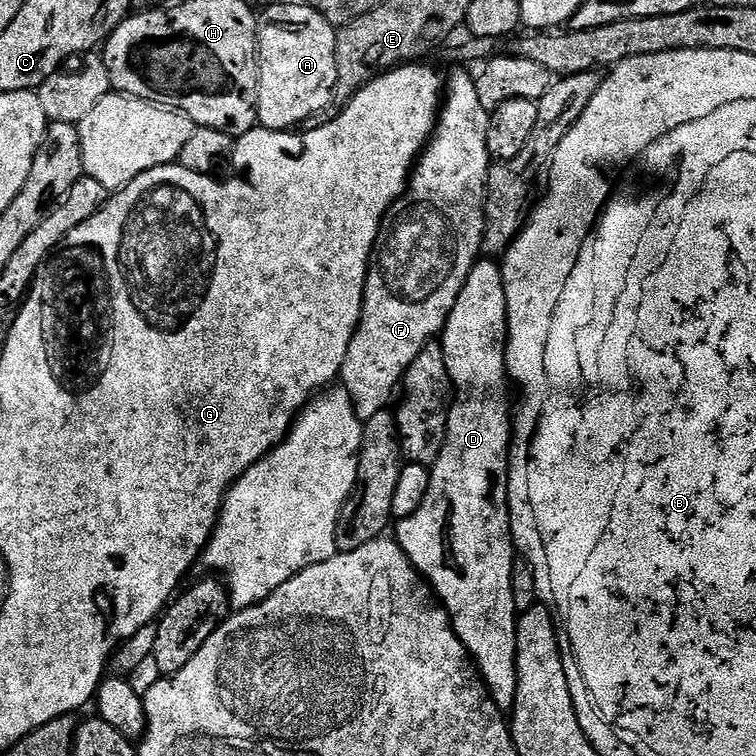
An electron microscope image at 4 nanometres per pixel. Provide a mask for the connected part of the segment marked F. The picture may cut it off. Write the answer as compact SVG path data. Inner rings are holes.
M456 72L449 80L447 77L446 99L438 113L436 131L416 161L403 197L392 205L390 223L383 229L382 243L372 257L360 324L346 354L342 384L351 394L352 403L361 417L381 415L392 395L394 400L410 362L414 362L424 347L443 333L450 312L454 310L454 302L458 302L458 294L462 294L466 278L481 255L486 223L484 198L488 190L488 169L493 163L488 152L489 119L490 112L482 108L478 98L473 73Z

